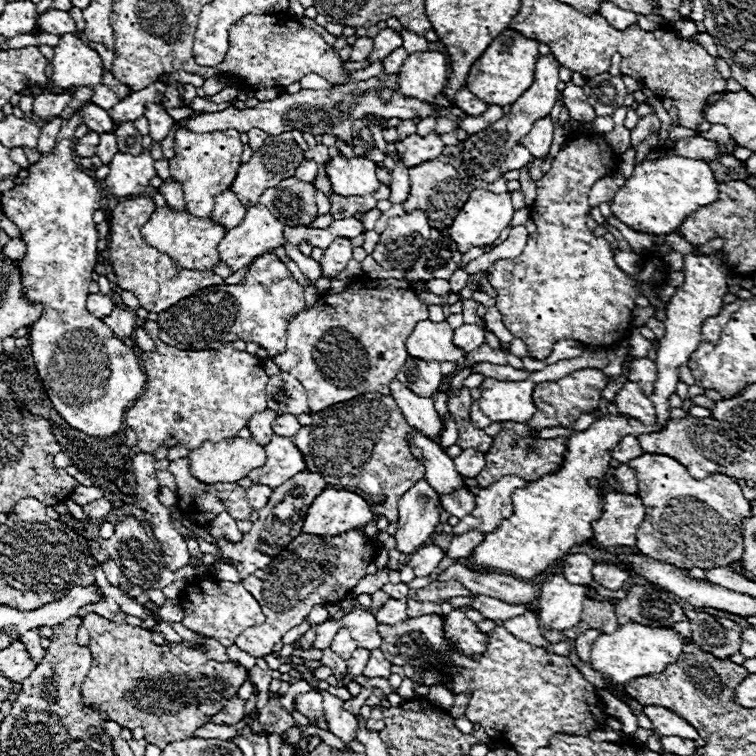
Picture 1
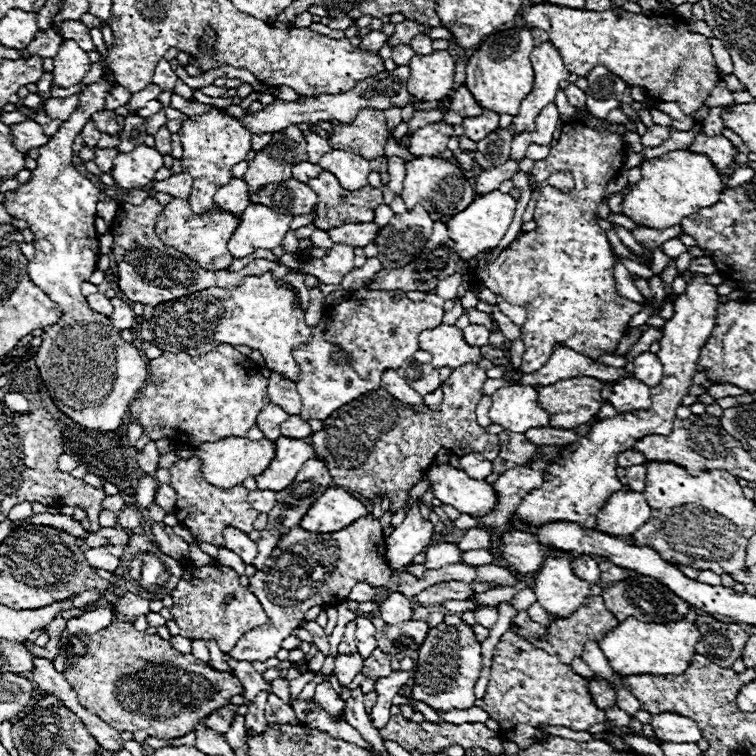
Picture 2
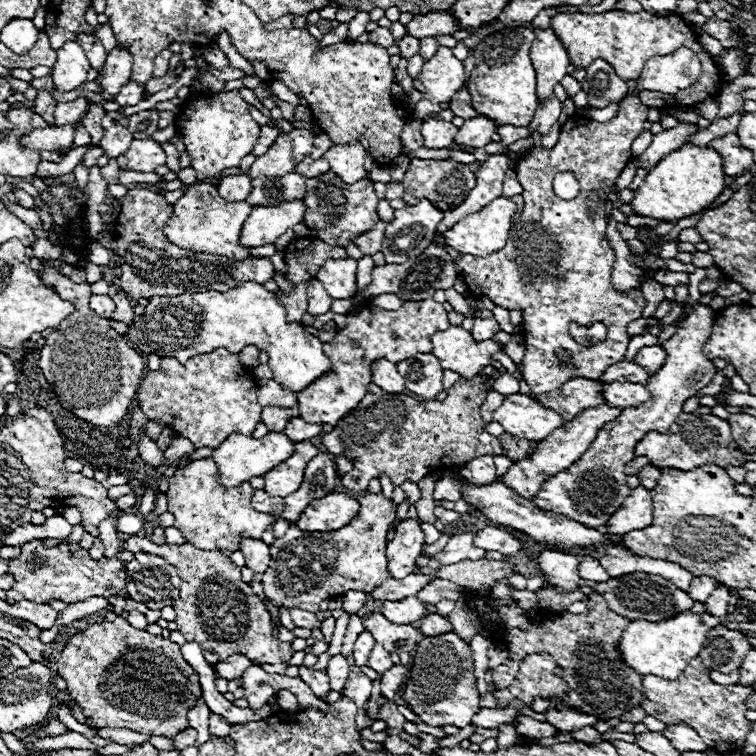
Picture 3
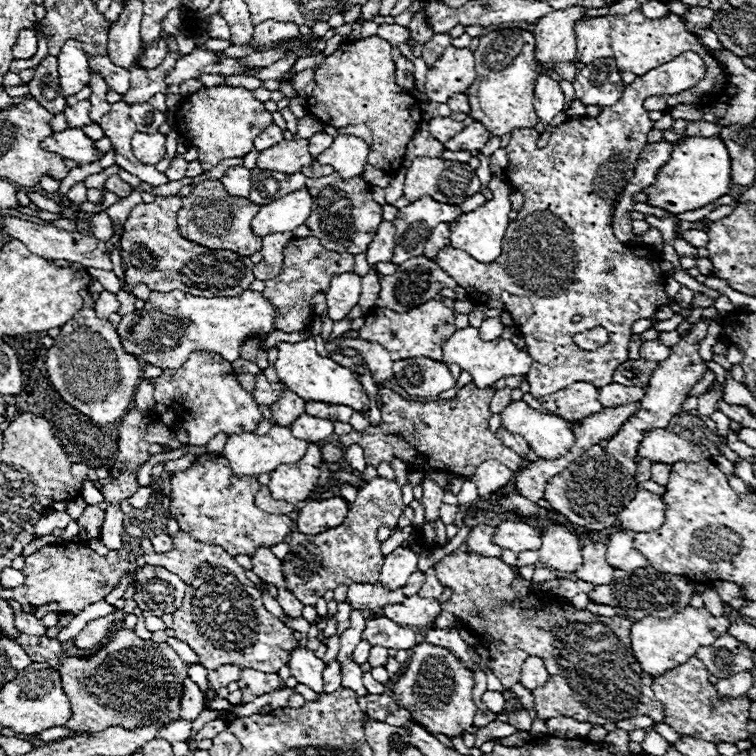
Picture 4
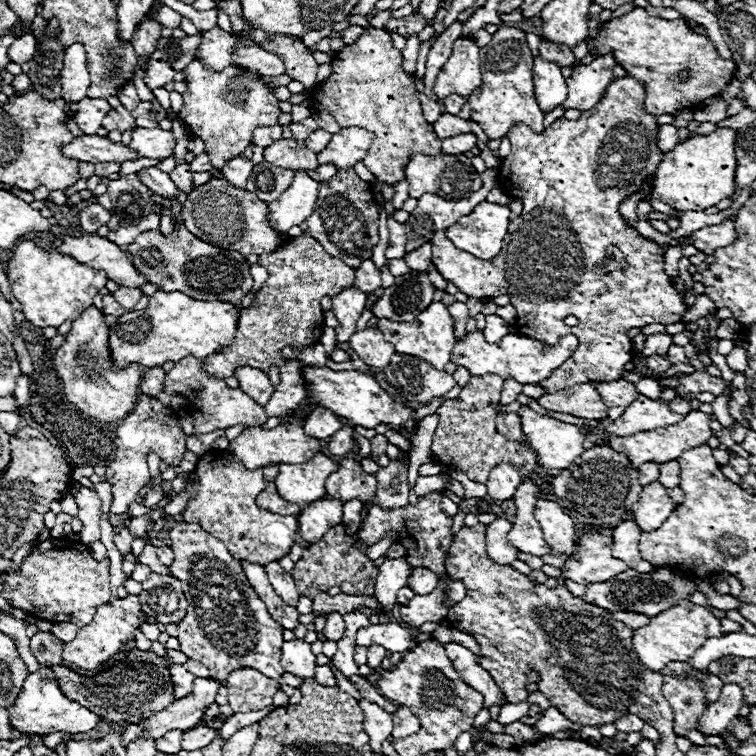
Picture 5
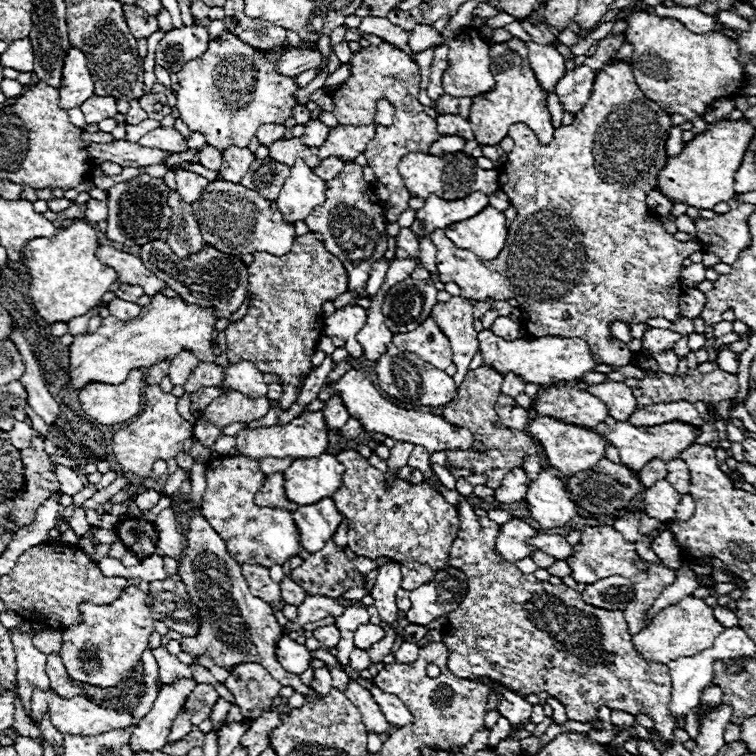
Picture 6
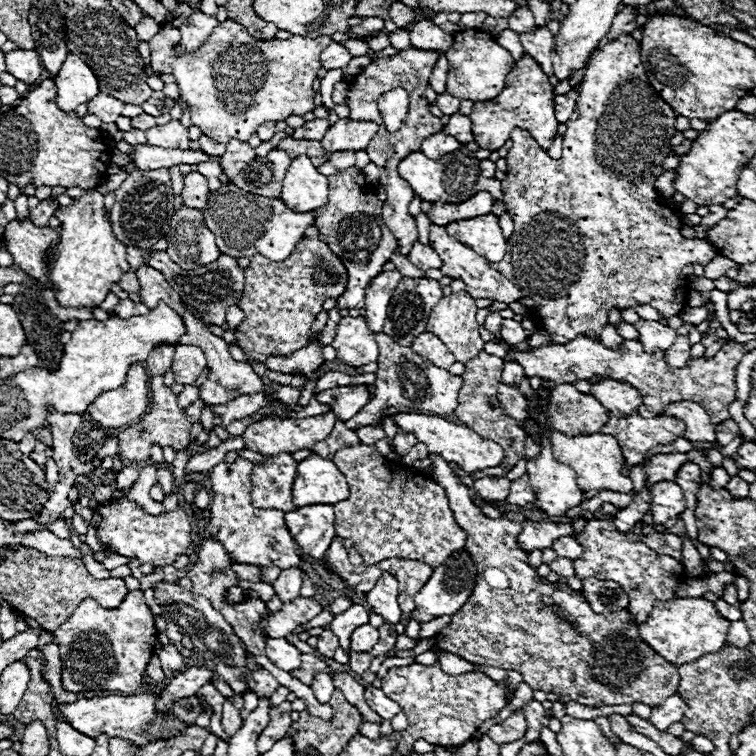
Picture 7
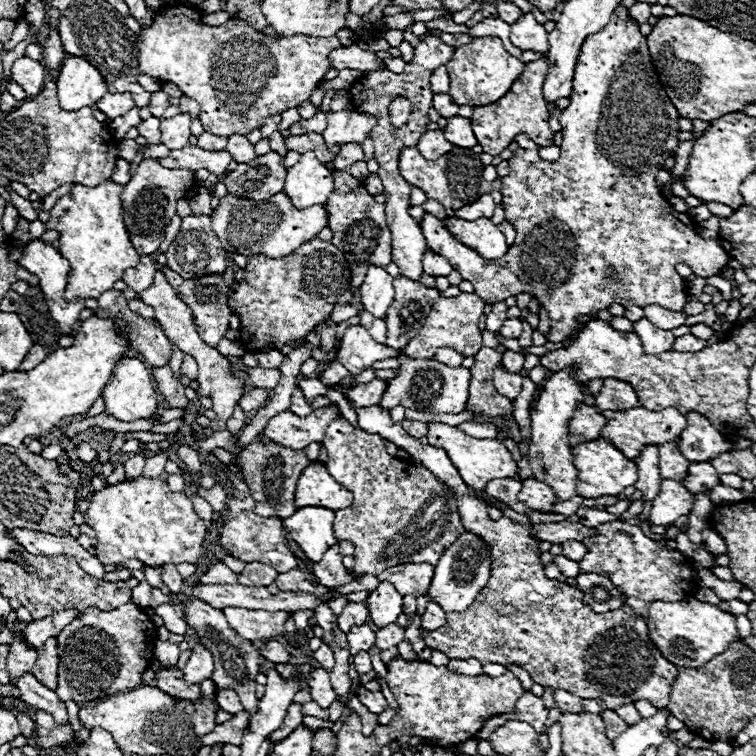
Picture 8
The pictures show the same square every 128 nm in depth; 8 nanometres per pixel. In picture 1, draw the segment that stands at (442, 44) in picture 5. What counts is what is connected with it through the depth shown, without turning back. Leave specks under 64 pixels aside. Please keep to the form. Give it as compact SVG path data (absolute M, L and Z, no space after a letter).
M410 30L402 32L402 48L408 52L408 54L414 54L414 52L426 52L426 38L424 36L418 36Z

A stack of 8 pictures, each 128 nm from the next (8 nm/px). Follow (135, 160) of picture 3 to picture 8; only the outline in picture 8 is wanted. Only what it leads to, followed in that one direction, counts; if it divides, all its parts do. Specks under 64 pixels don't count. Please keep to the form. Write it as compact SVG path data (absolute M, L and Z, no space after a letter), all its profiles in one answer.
M178 114L174 118L168 120L160 120L160 142L170 148L170 150L178 150L184 148L188 144L190 134L190 122L192 118L188 114Z

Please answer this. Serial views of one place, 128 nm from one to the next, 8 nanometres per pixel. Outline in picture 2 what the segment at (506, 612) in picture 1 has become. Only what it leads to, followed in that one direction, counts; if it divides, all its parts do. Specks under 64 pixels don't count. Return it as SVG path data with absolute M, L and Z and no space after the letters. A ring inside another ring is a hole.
M530 588L518 592L518 594L510 600L510 604L512 604L516 610L528 610L528 606L534 604L534 602L536 602L536 596L534 596L534 592L532 592ZM482 606L474 613L476 622L486 628L490 628L498 618L498 606Z

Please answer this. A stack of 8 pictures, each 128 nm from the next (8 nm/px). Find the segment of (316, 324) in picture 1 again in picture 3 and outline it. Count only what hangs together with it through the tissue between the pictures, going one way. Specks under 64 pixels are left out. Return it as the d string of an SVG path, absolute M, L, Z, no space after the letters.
M432 298L426 300L408 300L398 310L384 310L374 304L366 304L366 308L356 314L346 314L346 328L340 328L330 342L322 344L322 352L332 362L332 370L326 372L320 380L314 380L310 388L298 392L298 410L300 418L314 424L336 424L344 414L348 414L356 404L364 398L366 386L372 382L372 364L374 360L386 358L394 364L416 356L418 352L432 352L430 336L438 330L446 330L448 312L442 304Z

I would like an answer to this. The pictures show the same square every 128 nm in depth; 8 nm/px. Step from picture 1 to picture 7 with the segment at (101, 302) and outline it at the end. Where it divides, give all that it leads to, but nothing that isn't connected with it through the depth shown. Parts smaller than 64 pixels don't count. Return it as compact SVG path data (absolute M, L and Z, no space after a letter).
M130 298L126 300L120 300L116 306L114 306L114 314L118 318L130 318L130 316L140 316L140 314L146 314L148 308L142 304L142 302L132 302Z

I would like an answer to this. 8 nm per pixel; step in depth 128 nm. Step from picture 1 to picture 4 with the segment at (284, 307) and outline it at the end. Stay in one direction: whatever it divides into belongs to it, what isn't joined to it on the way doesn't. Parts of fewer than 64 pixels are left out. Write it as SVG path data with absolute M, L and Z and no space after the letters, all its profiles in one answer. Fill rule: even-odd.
M180 290L152 292L144 308L124 316L116 330L126 352L166 370L182 366L190 352L198 350L214 350L228 362L238 360L240 344L248 338L268 338L276 330L276 312L278 310L262 296L262 292L252 290L246 290L240 296L220 298L202 298ZM312 338L302 340L302 342L276 342L278 348L278 360L274 362L274 368L278 372L278 378L284 386L288 386L294 394L302 396L306 402L308 400L320 400L328 404L348 404L354 410L368 408L368 396L360 382L354 378L354 374L336 364L330 358L322 358L316 352L316 344Z

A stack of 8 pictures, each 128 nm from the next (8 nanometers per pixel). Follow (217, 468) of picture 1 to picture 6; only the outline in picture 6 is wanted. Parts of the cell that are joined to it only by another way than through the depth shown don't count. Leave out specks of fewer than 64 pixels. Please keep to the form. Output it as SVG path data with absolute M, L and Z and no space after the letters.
M304 412L302 416L294 418L286 426L268 426L268 428L254 428L254 430L240 430L236 436L236 448L242 456L252 460L262 460L266 456L272 458L318 458L326 452L328 446L328 430L324 424L322 412Z

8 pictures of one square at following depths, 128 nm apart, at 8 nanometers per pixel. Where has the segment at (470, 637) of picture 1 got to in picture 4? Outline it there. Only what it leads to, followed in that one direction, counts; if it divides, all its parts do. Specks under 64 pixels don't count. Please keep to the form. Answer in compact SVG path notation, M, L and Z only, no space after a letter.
M418 644L412 648L406 670L390 682L396 702L406 708L414 720L418 720L428 732L442 732L446 736L462 736L472 726L476 704L472 696L474 674L446 648L432 644Z

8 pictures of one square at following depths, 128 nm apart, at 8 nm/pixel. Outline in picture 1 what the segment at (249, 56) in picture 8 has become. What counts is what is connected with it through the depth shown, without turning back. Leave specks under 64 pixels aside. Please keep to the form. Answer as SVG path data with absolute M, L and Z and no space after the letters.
M180 128L174 136L174 156L168 160L170 176L174 182L182 186L186 212L198 218L210 218L214 210L214 198L226 190L230 190L236 172L240 168L240 154L242 154L242 140L236 130L224 132L204 132L194 134L190 130Z

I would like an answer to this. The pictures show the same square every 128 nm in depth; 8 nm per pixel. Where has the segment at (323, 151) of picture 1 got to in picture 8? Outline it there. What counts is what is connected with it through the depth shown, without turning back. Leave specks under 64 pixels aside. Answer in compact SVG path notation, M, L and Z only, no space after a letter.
M316 112L314 118L310 118L310 120L300 120L298 124L292 124L288 130L290 130L290 134L294 134L294 136L302 136L302 134L306 134L306 132L318 132L318 134L322 134L322 132L326 130L326 126L328 126L326 114L324 114L324 112Z

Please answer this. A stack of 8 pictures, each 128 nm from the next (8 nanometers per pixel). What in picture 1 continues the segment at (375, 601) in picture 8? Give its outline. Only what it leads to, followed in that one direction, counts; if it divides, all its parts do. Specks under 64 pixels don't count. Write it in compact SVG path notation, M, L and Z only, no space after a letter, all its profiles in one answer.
M424 478L400 498L398 532L394 536L400 552L412 554L428 542L434 534L434 526L440 522L438 504L436 490Z

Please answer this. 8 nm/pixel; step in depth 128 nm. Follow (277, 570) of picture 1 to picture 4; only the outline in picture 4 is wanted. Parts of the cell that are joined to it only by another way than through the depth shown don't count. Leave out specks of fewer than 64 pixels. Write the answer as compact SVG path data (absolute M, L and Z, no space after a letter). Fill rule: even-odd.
M376 476L358 490L358 496L350 506L350 516L346 516L346 524L330 528L330 532L322 532L322 536L302 536L298 530L294 530L288 544L290 554L282 560L282 576L286 580L286 588L290 588L290 592L294 592L294 596L304 606L316 606L318 598L340 584L350 586L354 582L378 582L384 564L384 554L380 552L380 542L376 538L378 528L394 528L404 508L402 488L398 482ZM226 664L226 666L210 672L208 674L208 680L210 680L212 688L218 690L222 686L228 686L230 682L236 682L238 676L240 676L240 672L242 672L242 668L234 668L234 664Z

